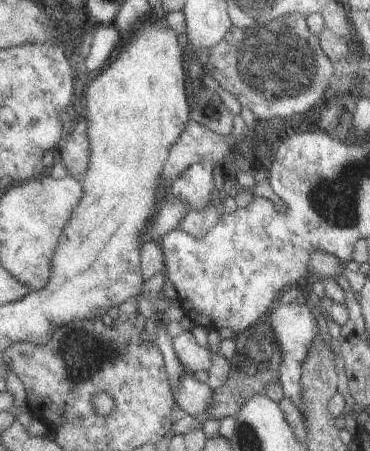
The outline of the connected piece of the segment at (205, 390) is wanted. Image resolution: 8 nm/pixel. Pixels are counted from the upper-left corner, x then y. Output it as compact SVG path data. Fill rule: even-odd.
M184 372L174 386L173 398L175 404L191 417L196 417L199 413L204 413L211 404L213 391L204 383L194 378L194 374Z

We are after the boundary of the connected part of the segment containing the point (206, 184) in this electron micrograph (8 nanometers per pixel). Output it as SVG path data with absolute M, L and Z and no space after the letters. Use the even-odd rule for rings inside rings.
M201 161L191 165L179 178L176 178L167 191L173 197L184 200L191 209L203 209L209 205L211 192L214 190L214 164Z

